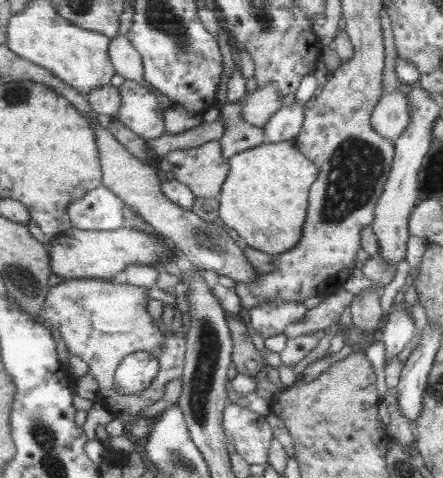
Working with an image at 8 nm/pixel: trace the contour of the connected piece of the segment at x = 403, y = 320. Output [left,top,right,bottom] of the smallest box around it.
[378,307,415,361]

